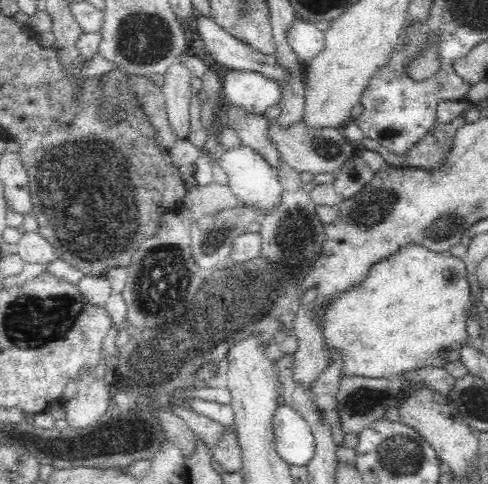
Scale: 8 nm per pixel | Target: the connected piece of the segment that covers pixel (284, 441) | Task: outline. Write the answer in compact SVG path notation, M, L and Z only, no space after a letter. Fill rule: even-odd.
M284 401L274 413L273 433L277 453L289 465L304 466L314 456L315 440L310 425Z

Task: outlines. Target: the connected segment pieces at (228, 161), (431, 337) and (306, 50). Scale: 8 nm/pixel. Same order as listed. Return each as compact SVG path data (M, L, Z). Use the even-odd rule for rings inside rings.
M238 146L232 150L221 150L219 153L220 166L229 176L229 187L238 197L243 206L252 206L255 210L260 210L264 217L276 210L280 204L282 196L282 185L278 173L265 162L265 159L251 150L248 146Z
M410 243L372 264L362 282L338 294L322 310L327 361L332 364L334 360L340 360L343 363L344 377L363 376L375 379L394 378L406 371L424 367L444 367L459 360L462 344L470 340L466 333L466 314L469 312L470 286L463 259Z
M297 17L286 30L286 41L301 61L310 62L322 52L325 33L315 23Z

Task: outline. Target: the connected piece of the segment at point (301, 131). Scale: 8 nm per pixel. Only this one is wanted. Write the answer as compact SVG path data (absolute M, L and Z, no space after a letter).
M265 115L263 118L269 123L269 138L280 152L282 160L299 173L324 174L324 172L332 172L336 168L341 168L344 163L358 153L358 145L349 143L341 129L308 127L304 123L304 118L290 127L282 127L278 123L278 118L270 119Z

